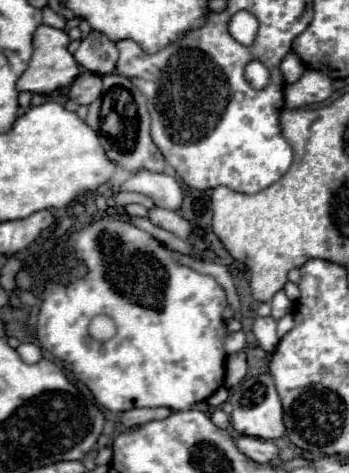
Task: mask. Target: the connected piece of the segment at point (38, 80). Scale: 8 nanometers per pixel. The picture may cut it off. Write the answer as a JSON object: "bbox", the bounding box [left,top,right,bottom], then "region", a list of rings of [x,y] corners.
{"bbox":[16,25,80,93],"region":[[[40,25],[34,33],[34,53],[32,53],[30,65],[18,79],[16,89],[30,91],[30,93],[52,93],[56,89],[72,85],[72,81],[76,79],[80,69],[78,69],[78,63],[74,61],[72,53],[68,53],[68,43],[70,43],[70,39],[64,31],[48,27],[48,25]]]}

